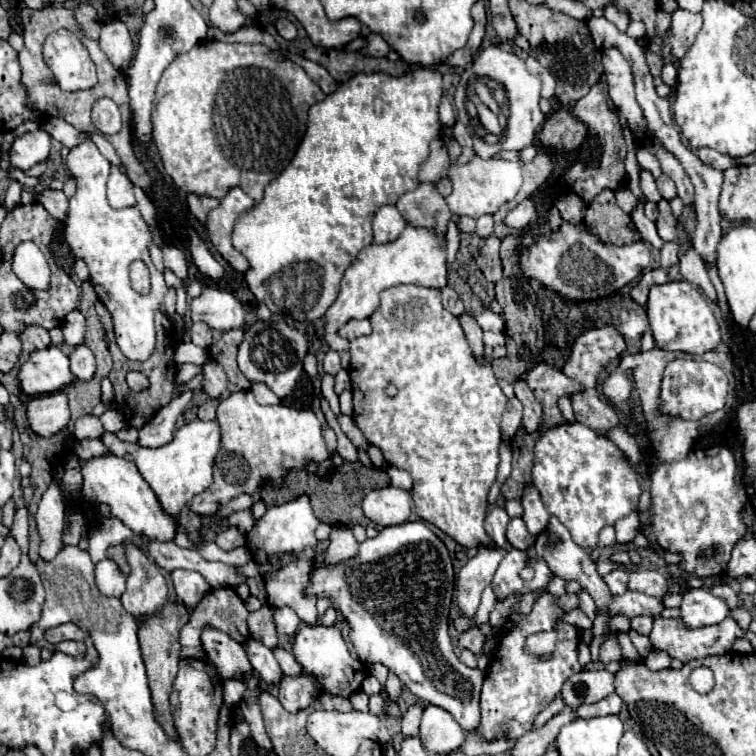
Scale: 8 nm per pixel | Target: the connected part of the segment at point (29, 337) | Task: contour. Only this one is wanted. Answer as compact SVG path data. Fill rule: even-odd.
M28 327L22 333L22 353L17 364L18 369L20 365L29 359L31 353L38 351L38 349L46 349L46 347L50 347L48 331L40 329L40 327Z

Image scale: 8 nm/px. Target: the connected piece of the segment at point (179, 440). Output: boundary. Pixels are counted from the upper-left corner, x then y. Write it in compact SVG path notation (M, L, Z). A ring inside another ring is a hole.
M194 419L194 421L186 423L184 427L180 427L168 445L162 445L158 449L148 449L138 443L120 441L114 433L104 433L100 437L100 441L116 455L130 453L134 457L134 463L136 463L142 479L156 493L164 513L178 519L180 511L186 507L186 503L196 493L202 493L204 489L208 489L212 485L212 463L220 449L220 427L216 425L216 421Z

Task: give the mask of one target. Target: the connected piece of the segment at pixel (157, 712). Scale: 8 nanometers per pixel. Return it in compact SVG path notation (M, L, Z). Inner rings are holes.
M170 601L162 613L156 613L154 617L150 617L148 621L144 621L138 629L138 641L140 641L140 649L142 649L142 659L146 665L146 675L148 675L148 683L150 683L150 693L152 693L152 707L154 707L154 719L162 725L162 729L166 731L170 741L176 741L176 729L172 723L172 715L170 715L170 705L168 705L168 697L172 693L172 681L176 677L178 671L178 651L180 645L176 645L176 637L180 633L180 629L184 627L184 623L188 623L190 619L190 611L176 601Z

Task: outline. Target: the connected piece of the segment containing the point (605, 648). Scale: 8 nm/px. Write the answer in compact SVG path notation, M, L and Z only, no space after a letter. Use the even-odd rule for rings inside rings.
M616 637L604 641L604 645L600 647L600 661L606 665L610 661L620 661L620 659L622 659L620 657L620 645L618 645Z

